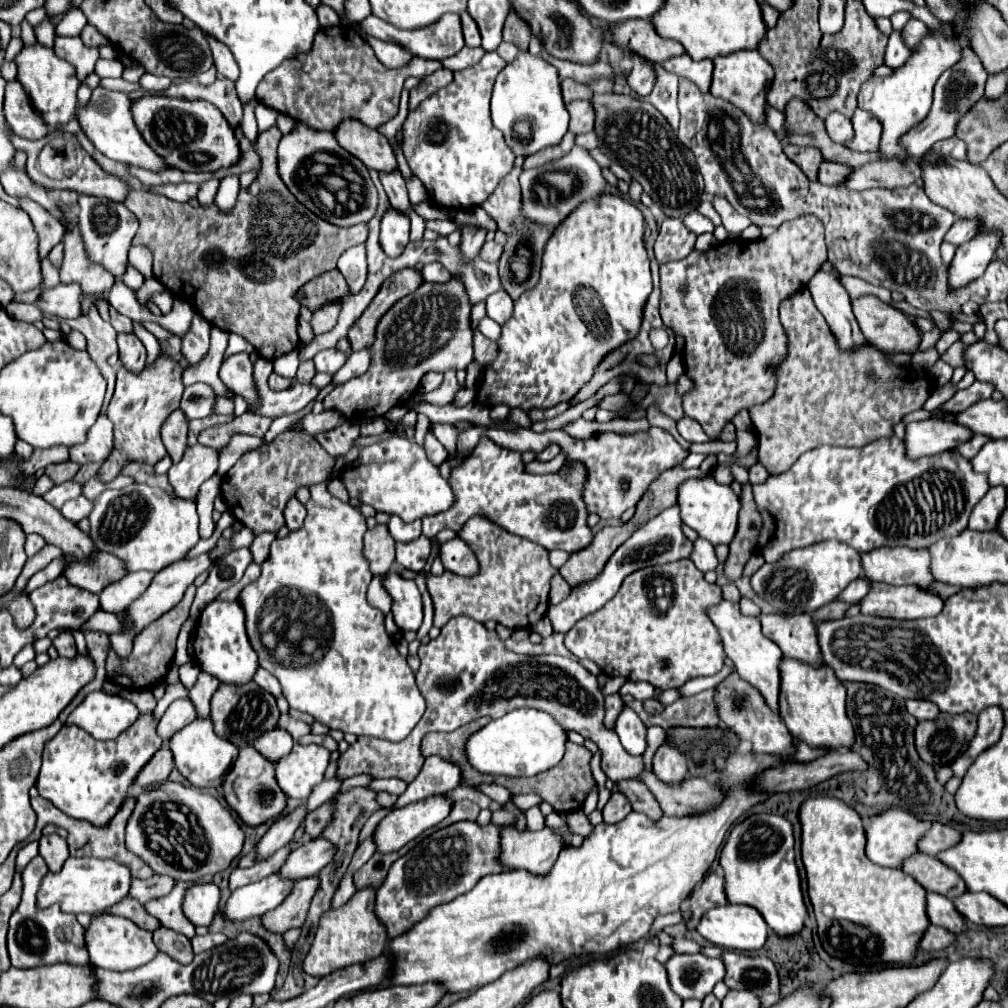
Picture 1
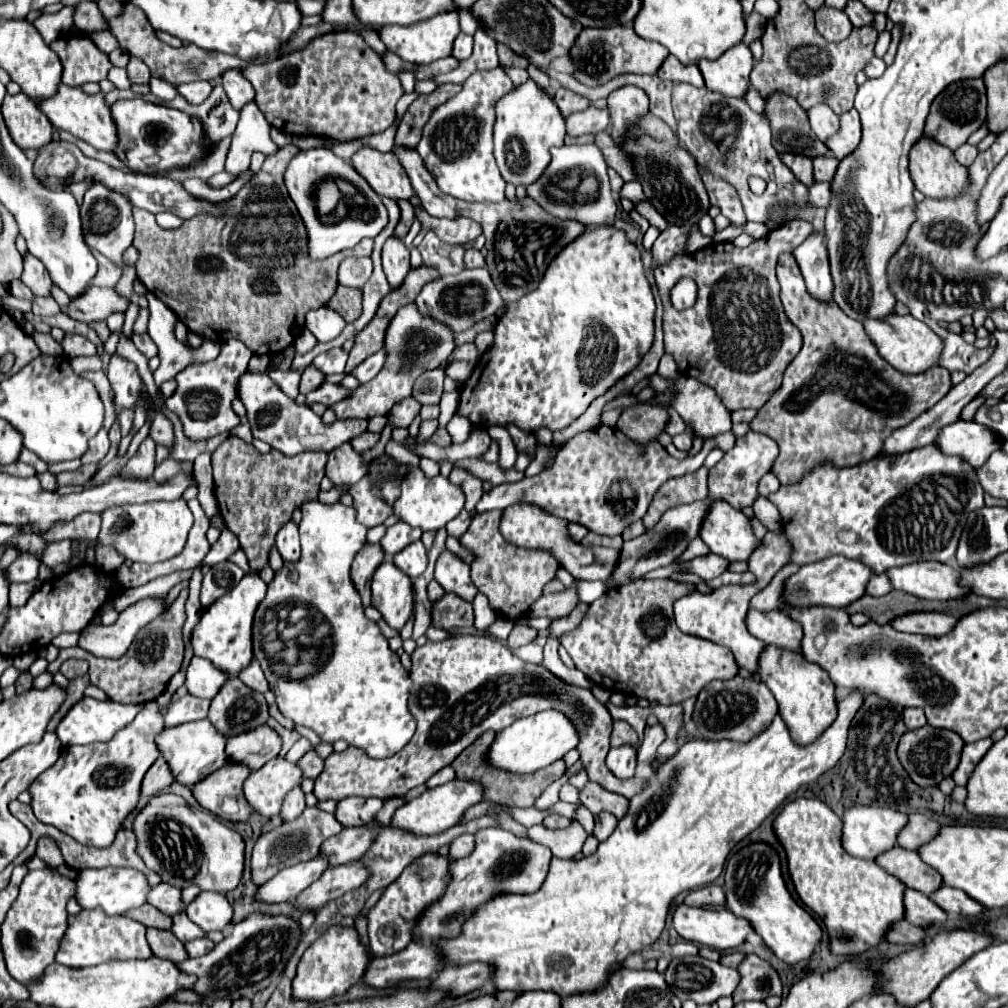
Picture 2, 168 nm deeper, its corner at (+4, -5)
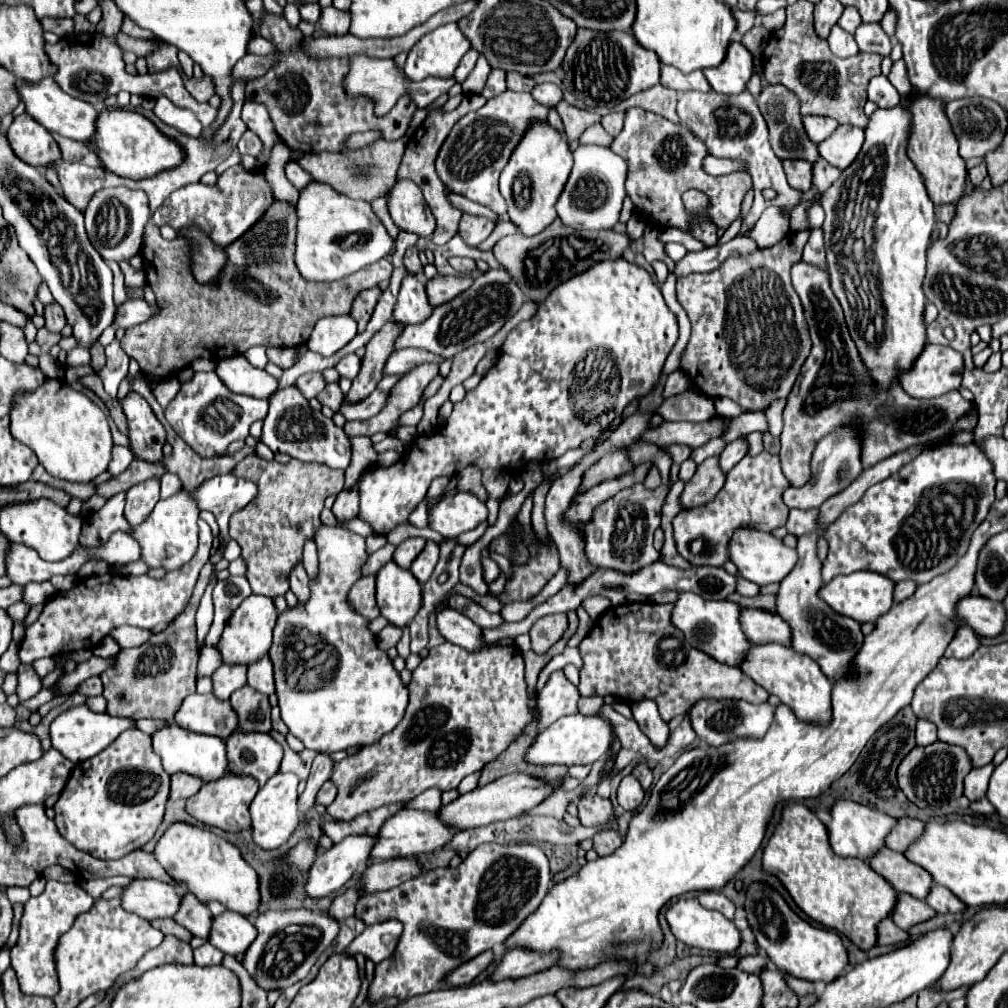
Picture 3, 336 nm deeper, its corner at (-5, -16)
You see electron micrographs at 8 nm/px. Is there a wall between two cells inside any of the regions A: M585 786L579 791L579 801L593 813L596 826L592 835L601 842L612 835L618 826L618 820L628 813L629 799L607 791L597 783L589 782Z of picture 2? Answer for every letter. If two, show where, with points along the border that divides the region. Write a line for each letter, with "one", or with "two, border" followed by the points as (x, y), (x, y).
A: two, border (594, 815), (600, 811), (607, 810), (619, 819)

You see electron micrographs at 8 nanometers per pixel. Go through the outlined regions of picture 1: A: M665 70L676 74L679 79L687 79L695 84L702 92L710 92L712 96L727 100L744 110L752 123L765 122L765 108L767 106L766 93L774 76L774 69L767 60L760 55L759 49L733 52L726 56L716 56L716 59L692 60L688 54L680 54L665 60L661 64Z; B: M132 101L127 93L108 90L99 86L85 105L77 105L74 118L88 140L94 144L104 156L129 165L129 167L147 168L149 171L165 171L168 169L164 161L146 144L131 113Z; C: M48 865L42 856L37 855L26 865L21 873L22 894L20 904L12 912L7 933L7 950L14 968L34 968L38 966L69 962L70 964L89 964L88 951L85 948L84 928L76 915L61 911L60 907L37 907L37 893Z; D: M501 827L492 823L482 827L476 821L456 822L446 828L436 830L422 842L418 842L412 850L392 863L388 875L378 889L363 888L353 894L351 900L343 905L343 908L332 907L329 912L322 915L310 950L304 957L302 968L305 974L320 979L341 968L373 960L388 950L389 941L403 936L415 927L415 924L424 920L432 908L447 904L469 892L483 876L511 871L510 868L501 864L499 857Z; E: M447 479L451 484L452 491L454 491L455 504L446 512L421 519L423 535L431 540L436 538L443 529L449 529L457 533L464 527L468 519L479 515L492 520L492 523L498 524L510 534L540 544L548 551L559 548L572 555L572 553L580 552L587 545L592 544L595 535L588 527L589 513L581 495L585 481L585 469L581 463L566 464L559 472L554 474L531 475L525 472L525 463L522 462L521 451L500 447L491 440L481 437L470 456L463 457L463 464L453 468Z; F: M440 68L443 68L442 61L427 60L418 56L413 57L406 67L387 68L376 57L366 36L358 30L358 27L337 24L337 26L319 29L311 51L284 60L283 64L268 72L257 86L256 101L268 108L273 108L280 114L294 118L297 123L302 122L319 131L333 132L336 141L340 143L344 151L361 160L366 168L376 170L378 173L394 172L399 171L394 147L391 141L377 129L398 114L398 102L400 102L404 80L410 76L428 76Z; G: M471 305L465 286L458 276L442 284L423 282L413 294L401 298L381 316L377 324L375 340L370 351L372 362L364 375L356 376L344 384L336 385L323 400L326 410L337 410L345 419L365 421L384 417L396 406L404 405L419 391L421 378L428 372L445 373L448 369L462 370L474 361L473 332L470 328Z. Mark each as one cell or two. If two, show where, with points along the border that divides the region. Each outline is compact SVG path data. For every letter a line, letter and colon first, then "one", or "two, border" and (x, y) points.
A: two, border (712, 60), (713, 70), (709, 91)
B: one
C: one
D: two, border (375, 889), (373, 912), (385, 928), (389, 940)
E: one
F: two, border (376, 129), (356, 119), (349, 118), (342, 121), (335, 128), (334, 132)
G: one

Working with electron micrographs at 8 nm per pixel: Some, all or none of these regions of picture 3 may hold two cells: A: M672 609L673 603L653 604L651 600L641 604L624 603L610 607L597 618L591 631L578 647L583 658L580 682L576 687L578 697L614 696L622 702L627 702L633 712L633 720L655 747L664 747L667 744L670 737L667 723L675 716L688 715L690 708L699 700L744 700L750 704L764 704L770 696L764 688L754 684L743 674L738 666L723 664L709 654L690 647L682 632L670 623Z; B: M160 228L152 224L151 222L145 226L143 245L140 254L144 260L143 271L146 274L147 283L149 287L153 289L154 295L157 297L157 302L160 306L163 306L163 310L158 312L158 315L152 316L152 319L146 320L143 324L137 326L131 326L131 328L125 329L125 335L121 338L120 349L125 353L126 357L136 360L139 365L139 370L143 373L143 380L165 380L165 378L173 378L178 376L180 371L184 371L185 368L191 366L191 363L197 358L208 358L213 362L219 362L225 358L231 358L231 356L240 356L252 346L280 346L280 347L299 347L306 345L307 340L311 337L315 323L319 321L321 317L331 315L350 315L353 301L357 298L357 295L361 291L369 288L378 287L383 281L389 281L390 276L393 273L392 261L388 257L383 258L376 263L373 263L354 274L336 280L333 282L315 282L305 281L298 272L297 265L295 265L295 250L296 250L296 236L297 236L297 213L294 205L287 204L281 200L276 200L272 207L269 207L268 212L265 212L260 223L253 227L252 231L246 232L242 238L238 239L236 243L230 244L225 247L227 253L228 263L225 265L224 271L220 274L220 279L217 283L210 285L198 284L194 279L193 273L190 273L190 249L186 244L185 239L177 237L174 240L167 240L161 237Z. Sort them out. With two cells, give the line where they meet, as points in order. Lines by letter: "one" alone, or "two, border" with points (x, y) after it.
A: two, border (630, 704), (637, 699), (650, 698), (656, 704), (660, 717), (667, 722)
B: one

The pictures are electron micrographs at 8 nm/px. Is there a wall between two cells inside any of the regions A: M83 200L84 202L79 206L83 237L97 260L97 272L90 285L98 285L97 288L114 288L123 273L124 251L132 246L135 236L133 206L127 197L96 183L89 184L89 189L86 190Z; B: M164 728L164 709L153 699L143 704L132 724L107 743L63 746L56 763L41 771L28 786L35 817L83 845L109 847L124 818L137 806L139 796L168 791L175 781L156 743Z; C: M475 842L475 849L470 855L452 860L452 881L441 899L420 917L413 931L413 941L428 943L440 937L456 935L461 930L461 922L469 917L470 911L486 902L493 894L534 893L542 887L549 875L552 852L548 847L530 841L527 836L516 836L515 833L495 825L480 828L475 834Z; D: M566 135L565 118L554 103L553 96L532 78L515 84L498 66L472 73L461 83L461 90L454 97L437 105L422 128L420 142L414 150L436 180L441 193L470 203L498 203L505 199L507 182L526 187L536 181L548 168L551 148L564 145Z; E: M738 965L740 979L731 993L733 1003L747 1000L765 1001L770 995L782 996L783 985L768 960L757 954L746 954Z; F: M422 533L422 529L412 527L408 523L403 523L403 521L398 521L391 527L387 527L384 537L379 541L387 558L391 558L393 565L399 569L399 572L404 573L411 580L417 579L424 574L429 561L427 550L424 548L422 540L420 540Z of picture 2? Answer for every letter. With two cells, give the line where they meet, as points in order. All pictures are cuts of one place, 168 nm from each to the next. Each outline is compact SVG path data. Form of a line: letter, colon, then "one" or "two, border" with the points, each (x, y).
A: two, border (91, 250), (97, 250), (121, 267)
B: two, border (159, 756), (153, 761), (142, 777), (140, 782), (141, 794)
C: one
D: two, border (515, 85), (505, 92), (494, 104), (492, 153), (499, 173), (506, 182)
E: one
F: two, border (419, 540), (413, 540), (399, 550), (392, 558)

